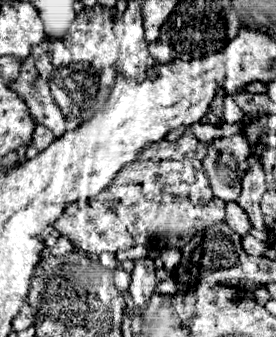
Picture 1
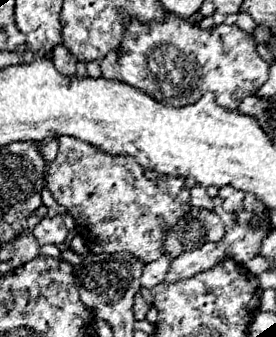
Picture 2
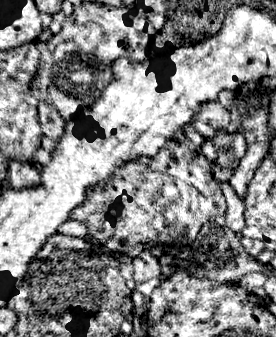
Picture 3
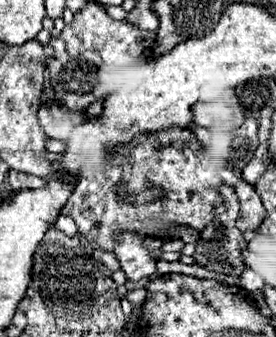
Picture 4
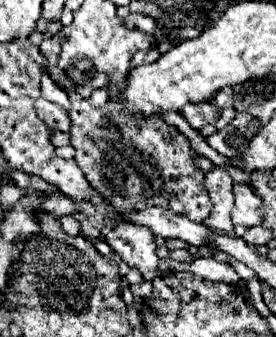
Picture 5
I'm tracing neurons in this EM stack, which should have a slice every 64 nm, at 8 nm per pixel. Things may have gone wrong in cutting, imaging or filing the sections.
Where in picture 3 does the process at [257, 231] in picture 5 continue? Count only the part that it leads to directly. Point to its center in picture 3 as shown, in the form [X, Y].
[254, 246]

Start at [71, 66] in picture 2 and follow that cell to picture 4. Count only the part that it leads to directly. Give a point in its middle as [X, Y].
[18, 181]

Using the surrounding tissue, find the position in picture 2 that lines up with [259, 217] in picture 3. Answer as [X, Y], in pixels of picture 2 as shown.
[176, 294]

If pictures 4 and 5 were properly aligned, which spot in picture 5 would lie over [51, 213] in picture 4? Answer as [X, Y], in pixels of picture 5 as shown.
[52, 213]

